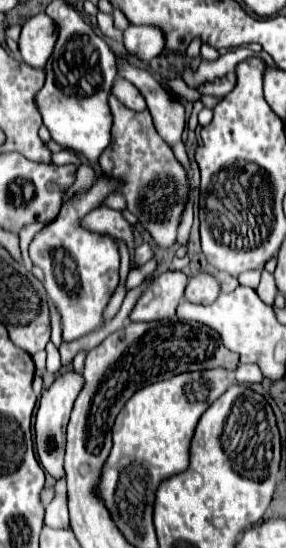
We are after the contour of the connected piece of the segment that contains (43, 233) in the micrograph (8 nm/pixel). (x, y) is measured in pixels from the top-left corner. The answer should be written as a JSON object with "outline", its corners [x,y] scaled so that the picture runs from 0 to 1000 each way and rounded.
{"outline":[[[346,327],[311,349],[269,356],[255,367],[227,370],[220,381],[206,385],[199,400],[178,403],[171,411],[157,411],[122,432],[115,440],[101,443],[101,469],[108,469],[108,480],[122,487],[143,487],[150,498],[157,498],[157,531],[164,538],[192,549],[206,571],[213,571],[213,597],[220,597],[220,622],[255,622],[255,619],[276,619],[332,600],[353,597],[353,571],[360,564],[374,560],[381,546],[388,546],[388,535],[402,531],[402,509],[416,509],[416,458],[409,458],[409,447],[395,443],[388,432],[367,432],[367,429],[346,429],[346,425],[318,425],[304,418],[290,418],[276,411],[283,396],[297,389],[311,389],[318,381],[339,381],[353,378],[353,367],[395,352],[416,338],[402,330],[374,330],[374,327]]]}

